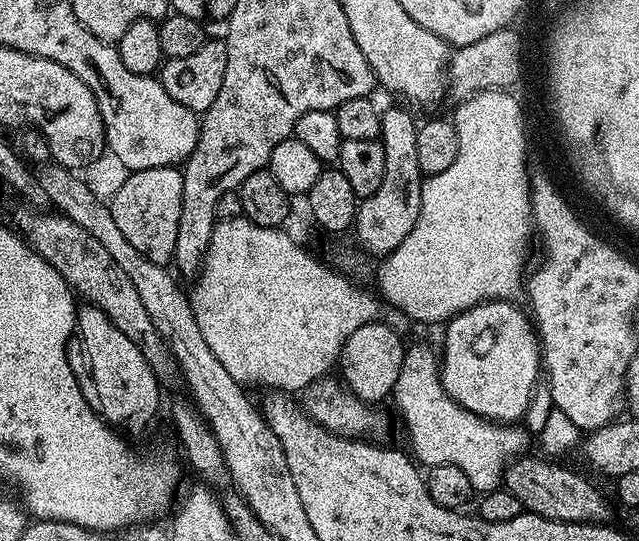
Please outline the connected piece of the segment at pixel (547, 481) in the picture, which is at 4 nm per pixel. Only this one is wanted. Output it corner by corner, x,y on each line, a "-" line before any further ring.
547,457
513,458
504,469
503,489
514,492
523,504
525,511
543,518
553,518
559,522
595,522
604,524
609,521
612,506
604,499
604,494
588,478
583,478
576,470
555,466
555,461

